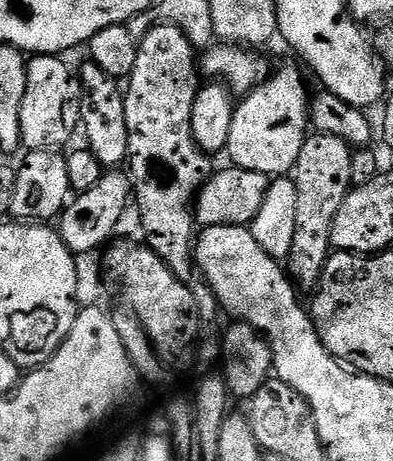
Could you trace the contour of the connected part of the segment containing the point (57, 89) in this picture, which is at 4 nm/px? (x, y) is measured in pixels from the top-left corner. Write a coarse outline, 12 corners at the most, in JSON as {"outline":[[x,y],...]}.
{"outline":[[56,55],[27,62],[20,133],[58,149],[77,132],[82,85]]}

